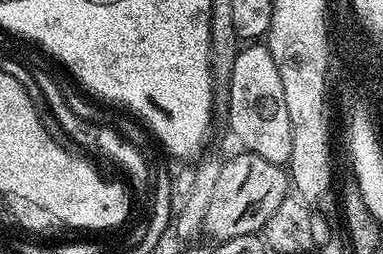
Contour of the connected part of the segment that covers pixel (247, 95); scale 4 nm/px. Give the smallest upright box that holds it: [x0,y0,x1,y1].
[226,43,290,167]

